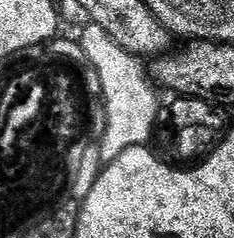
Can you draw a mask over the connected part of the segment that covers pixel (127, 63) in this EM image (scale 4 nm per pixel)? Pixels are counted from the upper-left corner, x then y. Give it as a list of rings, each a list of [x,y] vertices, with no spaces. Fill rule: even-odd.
[[[88,23],[81,31],[79,41],[101,80],[102,101],[107,116],[107,124],[101,140],[102,163],[119,158],[123,151],[131,147],[146,145],[153,134],[157,118],[161,116],[159,100],[154,85],[143,68],[144,63],[134,54],[121,48],[101,25]]]

